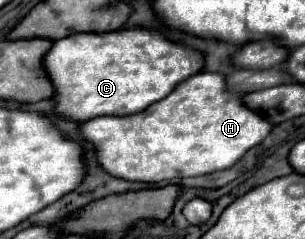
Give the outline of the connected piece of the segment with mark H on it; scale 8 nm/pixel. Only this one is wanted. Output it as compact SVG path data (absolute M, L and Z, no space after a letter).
M200 72L186 82L178 84L172 94L164 100L154 102L146 110L130 116L98 116L82 124L82 134L96 146L98 162L102 168L124 180L138 182L160 182L186 176L202 176L214 170L210 168L232 168L250 148L258 146L270 132L270 124L262 114L254 112L244 104L244 94L228 94L224 90L224 74L220 72Z

